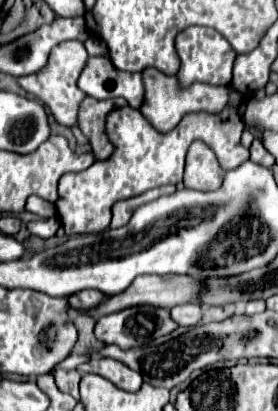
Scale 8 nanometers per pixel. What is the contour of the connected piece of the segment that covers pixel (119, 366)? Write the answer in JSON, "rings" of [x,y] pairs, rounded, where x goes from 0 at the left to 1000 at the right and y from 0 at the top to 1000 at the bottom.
{"rings":[[[331,871],[324,881],[309,881],[302,891],[281,895],[288,905],[331,905],[331,910],[360,910],[381,925],[410,929],[424,944],[453,949],[453,954],[496,954],[511,939],[511,915],[496,905],[482,905],[475,895],[460,895],[453,886],[403,876],[403,871]]]}

